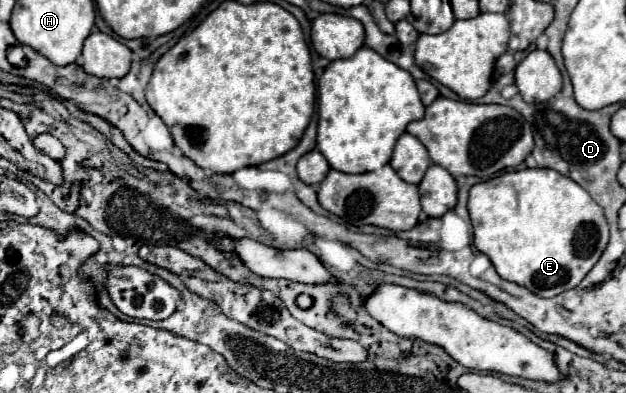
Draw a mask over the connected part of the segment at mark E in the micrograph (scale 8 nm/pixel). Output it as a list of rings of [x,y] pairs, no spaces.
[[[553,169],[505,171],[485,183],[473,185],[469,191],[469,215],[475,229],[475,247],[491,259],[497,273],[539,297],[555,297],[577,287],[609,243],[609,225],[603,209],[581,185]]]

